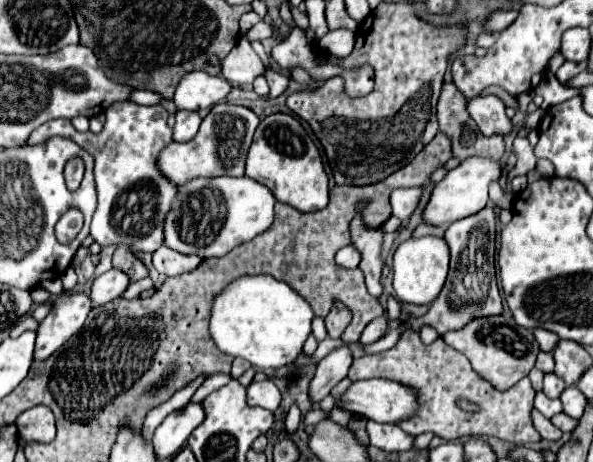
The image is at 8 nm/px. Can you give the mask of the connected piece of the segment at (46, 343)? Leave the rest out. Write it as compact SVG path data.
M67 293L53 301L53 309L39 323L35 359L47 359L61 345L65 345L85 323L91 311L87 293Z

